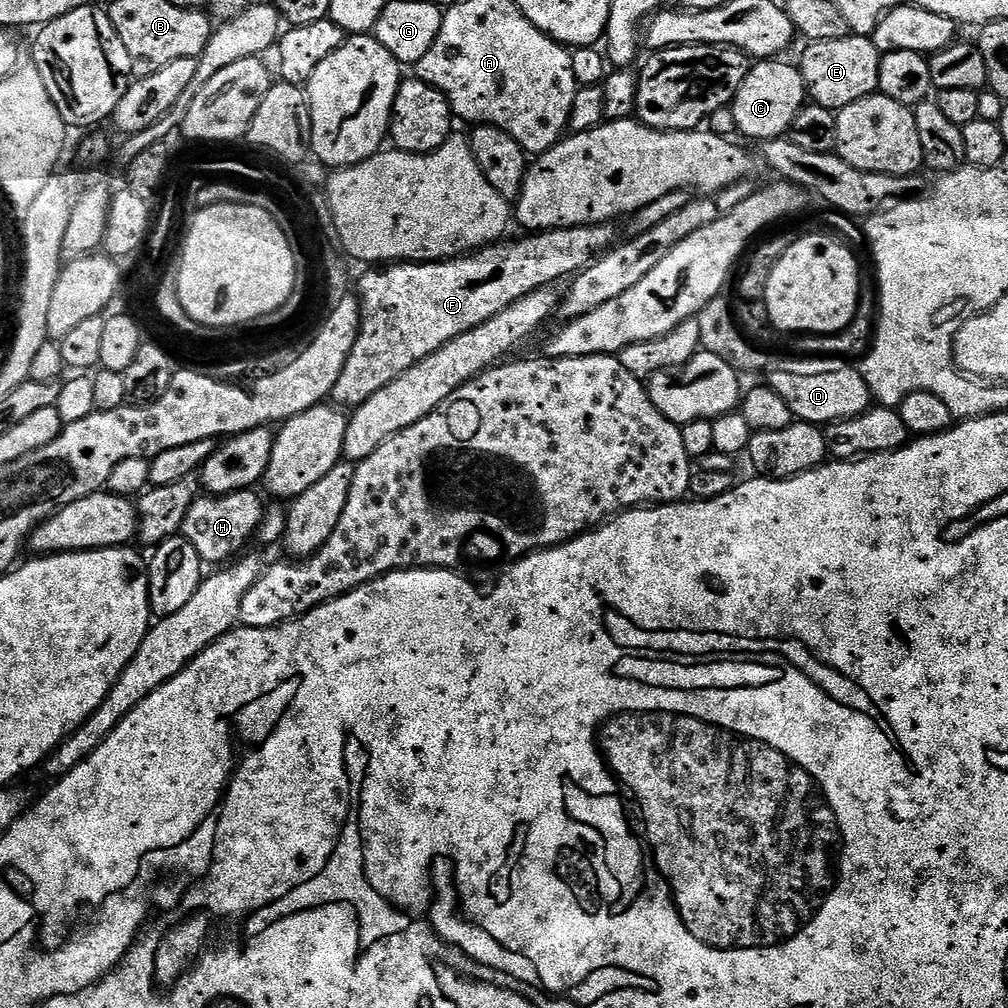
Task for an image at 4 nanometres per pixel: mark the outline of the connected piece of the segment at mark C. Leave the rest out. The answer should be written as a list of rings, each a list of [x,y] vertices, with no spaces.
[[[773,58],[753,63],[746,78],[733,98],[734,122],[737,133],[752,140],[781,139],[791,129],[794,118],[806,103],[806,89],[799,67],[795,63],[787,64],[784,58]]]

